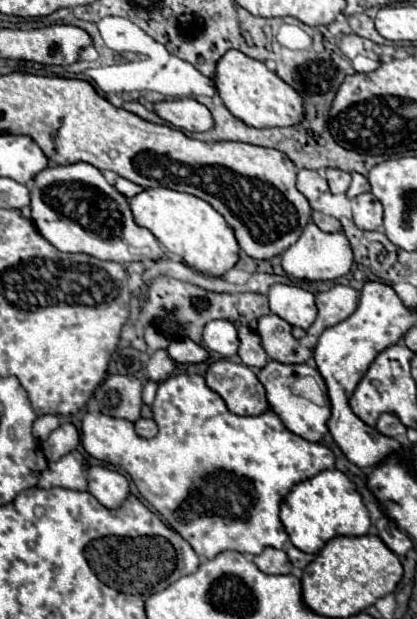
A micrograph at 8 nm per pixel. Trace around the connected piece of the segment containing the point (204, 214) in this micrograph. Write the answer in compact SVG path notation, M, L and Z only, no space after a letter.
M150 187L128 201L134 223L146 227L170 253L182 255L182 259L190 267L196 267L196 271L220 277L236 265L240 247L234 239L234 231L230 231L226 219L222 219L222 215L204 199L166 187Z

